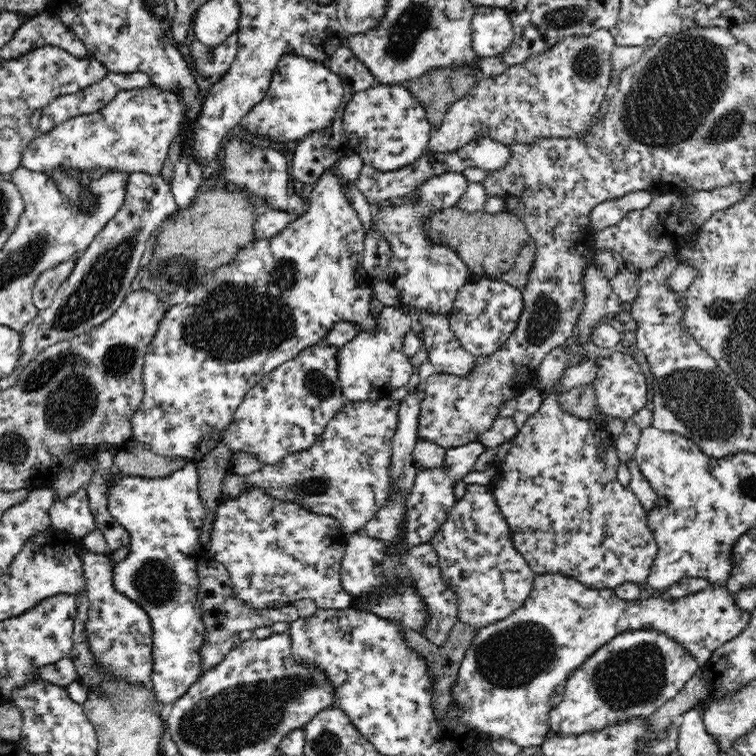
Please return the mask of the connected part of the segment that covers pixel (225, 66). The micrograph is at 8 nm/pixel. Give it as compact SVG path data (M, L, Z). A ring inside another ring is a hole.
M234 33L226 38L223 46L212 48L211 51L200 43L191 43L193 68L209 80L224 76L236 59L237 42L237 33Z

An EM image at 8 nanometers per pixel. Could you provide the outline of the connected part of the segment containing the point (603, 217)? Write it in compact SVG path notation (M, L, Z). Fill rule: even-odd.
M636 191L614 200L596 204L590 212L592 232L618 224L629 212L646 208L652 202L652 199L653 195L648 191Z

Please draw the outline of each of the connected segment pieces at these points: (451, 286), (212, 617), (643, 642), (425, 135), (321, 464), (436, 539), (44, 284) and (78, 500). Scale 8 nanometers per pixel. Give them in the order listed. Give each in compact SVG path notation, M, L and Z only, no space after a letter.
M461 172L439 174L420 183L410 196L400 198L396 205L392 205L392 202L382 205L373 218L373 226L389 244L392 254L390 284L398 292L401 304L405 308L417 308L427 310L430 314L446 315L452 310L453 302L456 301L460 290L473 277L468 266L454 249L430 241L422 227L428 214L454 207L467 191L468 183Z
M210 555L197 562L195 571L199 580L197 599L200 603L202 622L205 624L205 639L199 648L203 672L212 670L222 662L224 656L234 648L236 638L242 630L254 631L260 626L271 627L276 622L290 622L300 617L295 605L282 606L282 608L250 608L233 594L227 568Z
M649 628L620 632L569 674L562 702L549 712L549 728L558 735L582 735L628 718L648 718L672 700L698 668L694 656L661 632Z
M375 84L362 92L352 95L352 98L342 106L339 123L348 140L348 150L358 154L364 164L372 165L375 169L388 172L398 170L416 162L427 151L431 131L434 128L426 111L418 99L403 85Z
M388 398L366 400L366 402L344 403L342 410L326 425L324 432L307 448L282 457L276 464L262 465L257 471L247 475L231 470L223 478L221 494L227 498L238 498L250 488L261 488L276 500L295 502L314 514L334 517L340 521L342 533L353 534L363 530L366 523L375 517L379 508L387 501L391 489L389 473L392 456L391 440L397 429L399 402Z
M467 484L466 494L450 508L446 520L441 524L440 530L429 540L429 543L438 555L441 577L445 580L447 587L455 592L459 621L476 631L488 624L494 624L498 620L504 620L518 610L534 586L533 578L537 574L514 547L510 525L504 519L489 485Z
M74 256L70 260L62 261L56 268L42 272L38 280L35 280L33 289L33 303L39 311L48 308L54 301L53 296L60 289L60 286L73 274L76 261L80 258Z
M86 487L79 488L67 497L55 495L49 513L52 528L68 532L76 538L84 538L96 529Z

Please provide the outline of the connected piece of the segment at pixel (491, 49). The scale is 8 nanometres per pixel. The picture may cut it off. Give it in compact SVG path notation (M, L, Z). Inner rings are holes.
M476 7L471 22L472 48L479 57L500 56L514 40L514 29L506 9Z

